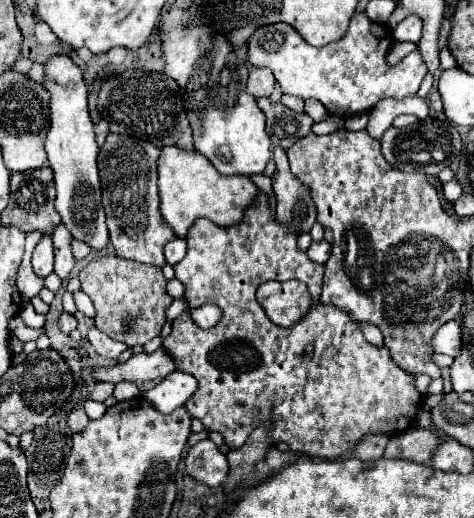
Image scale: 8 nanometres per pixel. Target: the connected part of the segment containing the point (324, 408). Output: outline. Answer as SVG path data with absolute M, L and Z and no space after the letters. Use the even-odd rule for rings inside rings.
M259 192L253 200L251 206L247 206L245 210L245 216L239 224L233 224L233 226L227 226L227 228L221 228L217 224L213 224L211 220L197 220L189 232L187 232L187 254L181 262L177 262L175 268L175 278L183 282L185 286L185 302L187 302L187 310L177 316L173 320L173 330L171 334L163 340L163 348L165 352L173 358L175 366L179 372L187 372L191 374L195 380L197 380L197 390L193 392L193 396L183 404L185 410L191 414L191 418L197 418L203 422L205 430L217 430L223 434L225 438L225 444L231 446L231 448L237 448L237 446L243 446L249 438L249 434L253 432L253 428L257 428L259 424L265 424L265 422L273 422L273 430L271 430L271 436L275 442L287 442L291 450L295 452L305 452L309 456L315 456L315 458L337 458L339 454L351 450L359 440L361 436L369 434L369 432L375 432L375 434L397 434L397 432L403 432L405 428L411 426L411 422L415 420L415 414L419 410L419 402L421 402L421 394L415 390L413 386L413 376L407 374L405 370L401 370L399 366L395 366L389 350L383 346L383 348L377 348L373 344L369 344L363 334L361 334L361 328L359 324L355 324L349 314L337 306L331 306L331 304L321 304L319 302L319 288L323 286L323 272L325 268L321 264L315 264L307 258L305 252L301 252L297 248L297 234L291 232L287 226L281 226L275 218L273 218L273 212L271 212L271 206L269 206L269 196L265 192ZM291 278L297 278L301 282L305 282L309 286L309 292L311 292L311 298L313 298L313 308L309 310L309 314L303 318L303 322L297 322L293 328L283 328L283 326L277 326L273 324L265 310L259 306L257 298L255 298L255 292L259 288L259 284L263 282L269 282L269 280L277 280L277 282L283 282L283 280L291 280ZM203 304L217 304L221 310L223 310L223 318L221 322L211 328L211 330L201 330L199 326L195 326L195 322L189 318L189 312L193 308L199 308Z

